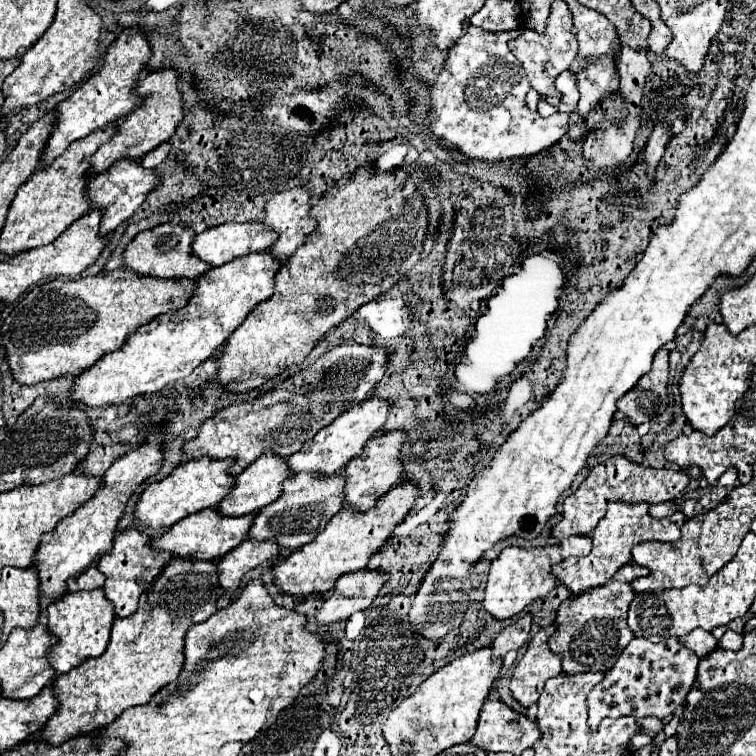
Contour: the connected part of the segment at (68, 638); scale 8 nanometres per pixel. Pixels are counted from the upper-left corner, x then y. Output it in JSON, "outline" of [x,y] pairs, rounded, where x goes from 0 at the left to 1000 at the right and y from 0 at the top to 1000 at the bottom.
{"outline":[[[128,778],[120,783],[99,783],[99,786],[89,783],[78,794],[67,796],[62,804],[62,820],[65,836],[78,844],[78,852],[67,857],[65,876],[75,889],[86,892],[94,884],[102,884],[112,870],[128,870],[139,862],[152,810],[149,799],[139,791],[136,780]]]}

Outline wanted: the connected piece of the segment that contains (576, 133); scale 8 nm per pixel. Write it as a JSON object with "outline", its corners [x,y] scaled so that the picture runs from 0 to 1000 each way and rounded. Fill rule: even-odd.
{"outline":[[[766,151],[755,153],[755,167],[753,167],[753,183],[766,185],[774,177],[774,159]]]}

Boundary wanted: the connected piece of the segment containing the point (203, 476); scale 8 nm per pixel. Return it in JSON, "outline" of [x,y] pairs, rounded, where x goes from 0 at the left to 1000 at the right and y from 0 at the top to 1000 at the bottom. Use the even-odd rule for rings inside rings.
{"outline":[[[266,603],[261,608],[250,608],[245,614],[239,614],[226,630],[221,630],[213,638],[202,638],[192,646],[192,651],[187,653],[184,664],[181,664],[181,675],[179,683],[197,698],[213,698],[213,696],[229,696],[237,688],[271,675],[271,672],[282,672],[287,669],[308,646],[311,632],[300,624],[303,616],[308,614],[308,608],[298,606],[298,608],[282,608],[276,603]]]}

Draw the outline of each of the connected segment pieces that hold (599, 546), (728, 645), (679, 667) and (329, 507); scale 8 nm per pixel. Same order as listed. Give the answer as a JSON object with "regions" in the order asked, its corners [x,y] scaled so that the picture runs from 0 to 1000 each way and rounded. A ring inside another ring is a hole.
{"regions":[[[[811,664],[803,672],[803,680],[795,685],[795,690],[790,693],[790,698],[784,701],[782,712],[784,712],[784,728],[779,735],[774,738],[750,738],[742,746],[731,749],[731,762],[753,778],[753,783],[758,788],[766,788],[782,778],[798,775],[803,772],[811,759],[835,743],[835,725],[845,717],[893,717],[901,709],[901,696],[906,690],[906,683],[901,677],[893,677],[885,685],[861,685],[858,683],[858,667],[848,664],[848,667],[821,667],[821,664]]],[[[962,833],[959,841],[951,847],[951,857],[956,857],[956,860],[978,862],[980,852],[983,852],[983,839],[975,839],[975,836],[967,836],[967,833]]],[[[885,841],[877,849],[837,844],[819,868],[816,878],[811,878],[811,884],[798,894],[795,905],[790,905],[784,915],[779,915],[779,963],[792,963],[792,955],[798,950],[821,947],[866,947],[872,952],[880,952],[896,939],[896,934],[906,929],[919,902],[922,878],[925,868],[903,854],[893,841]]],[[[409,624],[388,627],[374,638],[374,653],[358,664],[356,669],[340,677],[337,690],[329,701],[332,714],[364,714],[374,725],[393,728],[409,720],[425,698],[454,672],[456,667],[456,632],[454,627],[440,630],[419,630]]]]}

